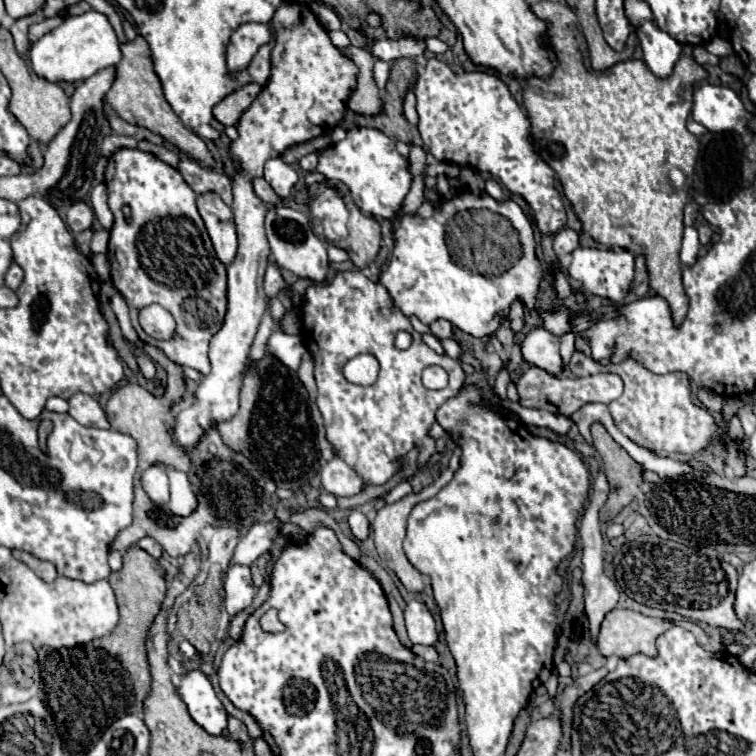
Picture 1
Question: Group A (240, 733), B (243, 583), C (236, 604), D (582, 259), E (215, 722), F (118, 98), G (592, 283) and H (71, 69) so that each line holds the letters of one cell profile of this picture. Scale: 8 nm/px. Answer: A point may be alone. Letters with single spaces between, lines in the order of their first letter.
A
B C
D G
E
F
H

